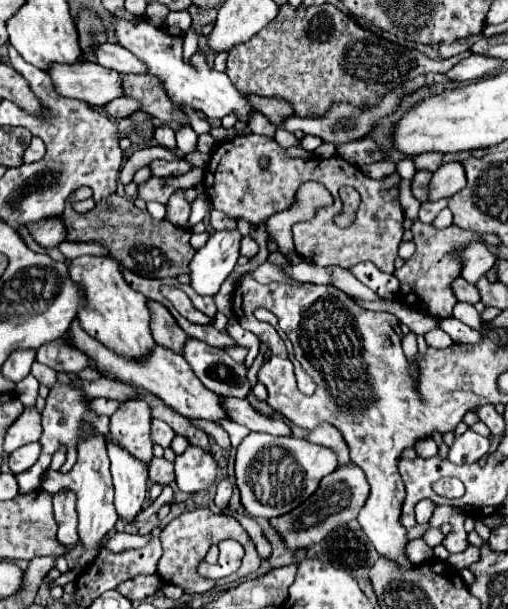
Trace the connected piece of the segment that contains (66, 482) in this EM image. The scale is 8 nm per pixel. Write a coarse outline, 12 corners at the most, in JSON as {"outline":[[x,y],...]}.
{"outline":[[80,424],[78,460],[46,472],[42,488],[78,496],[78,566],[49,584],[64,586],[92,562],[118,520],[106,438]]}

